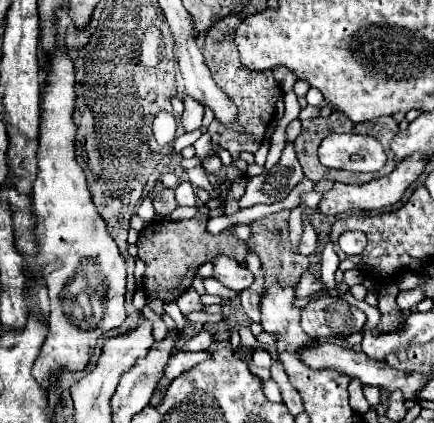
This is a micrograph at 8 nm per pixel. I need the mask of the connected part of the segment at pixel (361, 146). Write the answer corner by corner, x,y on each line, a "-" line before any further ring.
330,135
320,145
320,159
326,167
348,171
376,171
376,161
384,167
386,153
370,135

